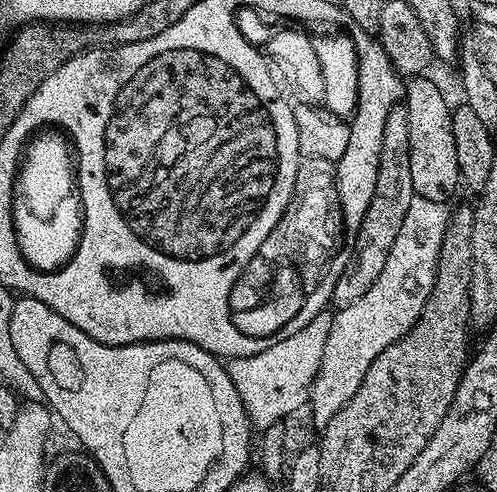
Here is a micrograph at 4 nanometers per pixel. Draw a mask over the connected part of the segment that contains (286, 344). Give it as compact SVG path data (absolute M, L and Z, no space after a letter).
M322 312L306 327L302 327L302 331L295 332L274 347L266 347L266 351L227 358L230 383L234 383L234 391L238 391L242 407L246 407L246 415L253 430L263 431L283 422L291 413L296 413L303 405L305 408L309 404L312 384L326 351L326 337L330 335L332 318L331 312Z

